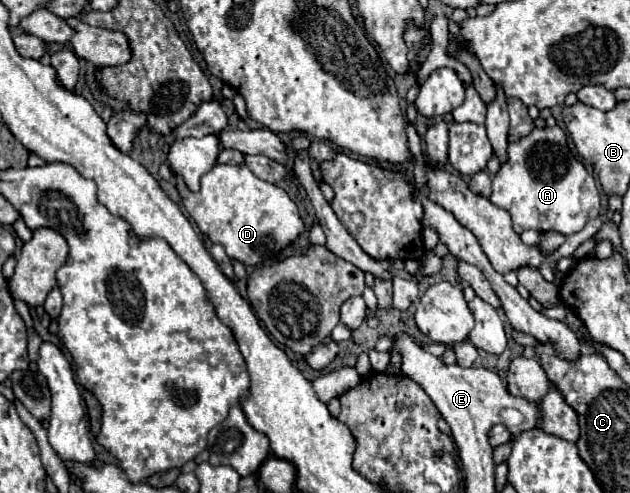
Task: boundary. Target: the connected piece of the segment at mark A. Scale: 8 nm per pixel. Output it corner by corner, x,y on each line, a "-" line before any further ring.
561,127
535,129
531,131
531,135
523,137
519,143
511,143
507,153
509,153
507,163
503,163
497,175
493,177
493,195
489,197
489,201
511,213
513,229
517,233
523,233
525,229
537,229
539,233
555,229
563,235
571,235
581,231
587,221
599,215
599,193
595,187
595,179
569,151
567,137

